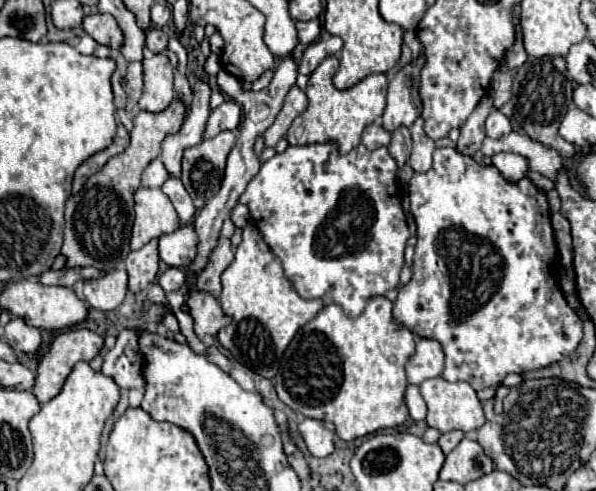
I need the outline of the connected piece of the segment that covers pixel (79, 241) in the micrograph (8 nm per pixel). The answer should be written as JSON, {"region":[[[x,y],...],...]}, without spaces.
{"region":[[[174,96],[172,104],[164,112],[138,112],[134,116],[134,128],[130,132],[128,148],[112,156],[102,172],[92,174],[82,194],[70,196],[66,202],[66,228],[62,254],[68,258],[70,268],[94,266],[98,270],[120,268],[130,252],[130,230],[134,212],[134,192],[140,188],[142,170],[160,154],[160,142],[164,136],[180,130],[186,116],[186,104]]]}

